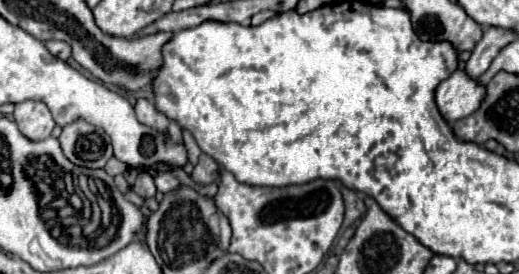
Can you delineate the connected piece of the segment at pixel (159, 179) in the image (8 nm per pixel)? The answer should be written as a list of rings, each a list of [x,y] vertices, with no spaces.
[[[158,173],[158,175],[154,175],[154,185],[160,193],[166,193],[166,191],[180,187],[180,181],[172,173]]]

